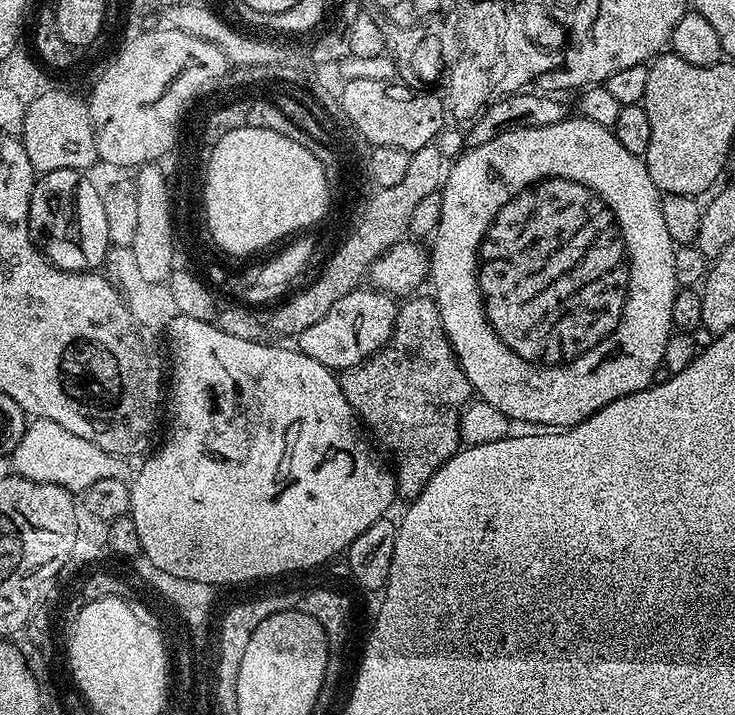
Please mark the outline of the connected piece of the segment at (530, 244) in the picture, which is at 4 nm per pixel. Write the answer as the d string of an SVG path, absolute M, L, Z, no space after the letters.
M579 114L573 115L562 122L554 122L554 126L534 126L533 128L517 126L509 128L508 131L498 134L498 138L490 138L490 142L482 142L482 146L474 146L464 150L464 153L453 164L451 161L450 167L447 169L442 181L440 221L430 240L430 243L432 243L432 248L430 244L430 285L432 284L433 292L431 292L431 295L438 306L438 314L442 318L442 326L446 330L446 338L452 343L454 354L470 382L473 393L479 399L489 403L490 406L500 408L502 414L508 416L512 422L525 420L526 423L532 424L528 426L543 426L548 430L559 430L562 428L572 428L578 422L582 422L586 418L593 416L598 410L602 410L602 406L606 406L626 394L640 392L657 379L658 373L665 363L664 351L668 348L668 339L674 336L670 309L674 307L674 298L678 291L678 285L674 278L674 254L678 245L675 244L670 238L670 234L666 231L666 222L662 219L662 206L660 205L661 195L654 186L654 182L650 182L648 168L644 165L641 157L630 154L630 150L625 150L622 147L622 142L618 142L618 138L611 128L598 126L598 122L590 122Z

